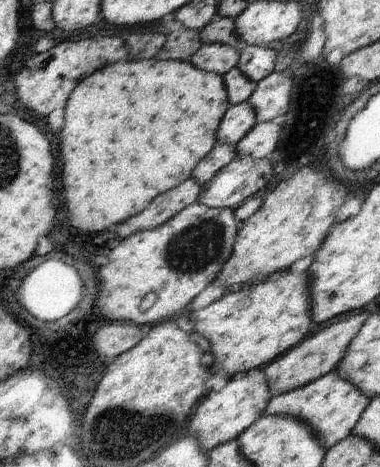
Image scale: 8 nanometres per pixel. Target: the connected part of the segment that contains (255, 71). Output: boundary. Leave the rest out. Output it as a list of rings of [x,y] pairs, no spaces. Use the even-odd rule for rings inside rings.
[[[246,45],[240,52],[236,67],[249,80],[258,83],[275,70],[277,56],[273,49],[267,46]]]

